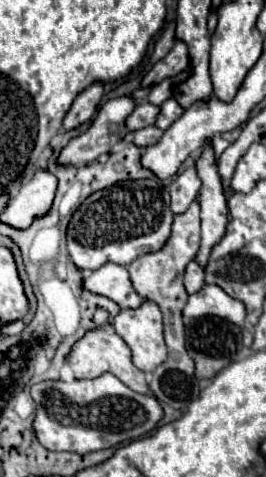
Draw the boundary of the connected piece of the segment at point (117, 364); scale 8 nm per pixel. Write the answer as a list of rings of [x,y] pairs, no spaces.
[[[113,326],[107,328],[95,328],[91,332],[87,332],[71,350],[71,354],[67,356],[69,366],[73,368],[77,378],[97,378],[105,372],[111,372],[113,376],[117,376],[123,384],[127,384],[131,390],[139,392],[139,394],[147,394],[149,386],[147,386],[147,378],[145,374],[131,362],[131,350],[125,344],[125,340],[121,336],[117,336]]]

